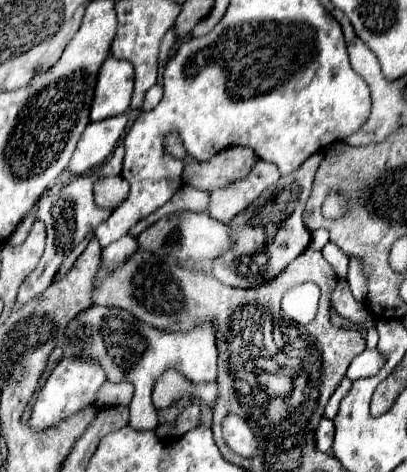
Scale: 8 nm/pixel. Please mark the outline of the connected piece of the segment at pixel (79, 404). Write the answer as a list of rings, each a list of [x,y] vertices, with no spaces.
[[[62,358],[56,368],[52,370],[52,374],[46,378],[44,386],[38,392],[38,398],[34,402],[28,426],[32,430],[46,430],[56,426],[60,420],[90,408],[96,402],[96,394],[100,390],[100,386],[106,382],[106,372],[104,368],[92,360],[92,358]]]

